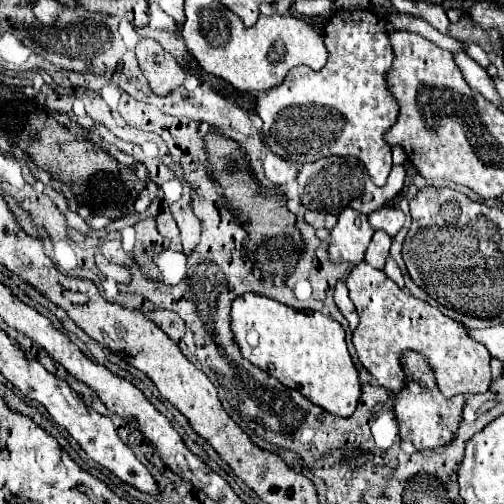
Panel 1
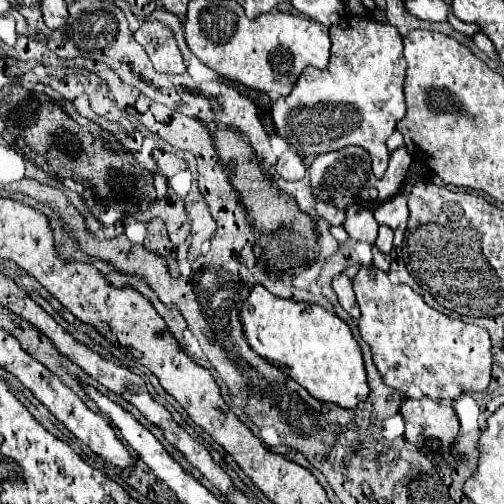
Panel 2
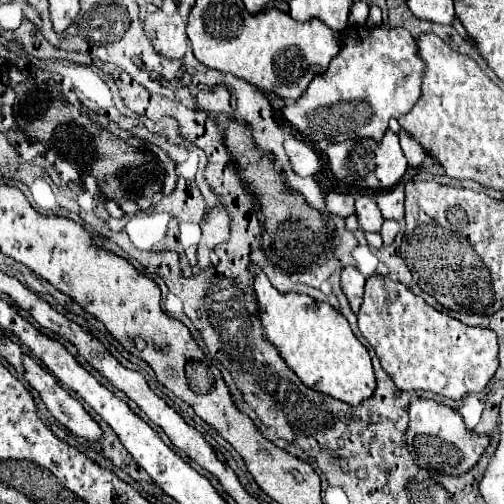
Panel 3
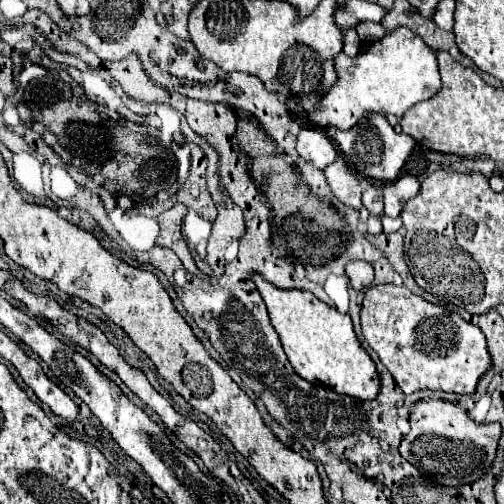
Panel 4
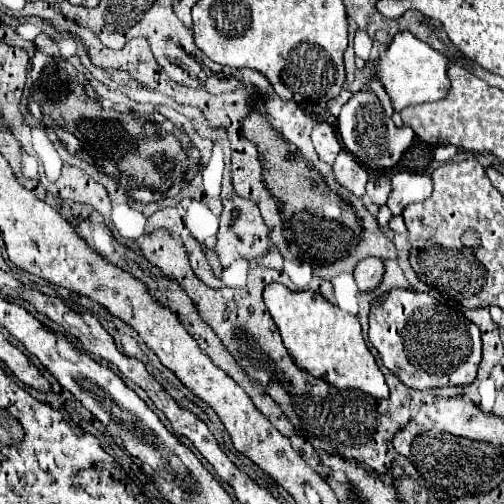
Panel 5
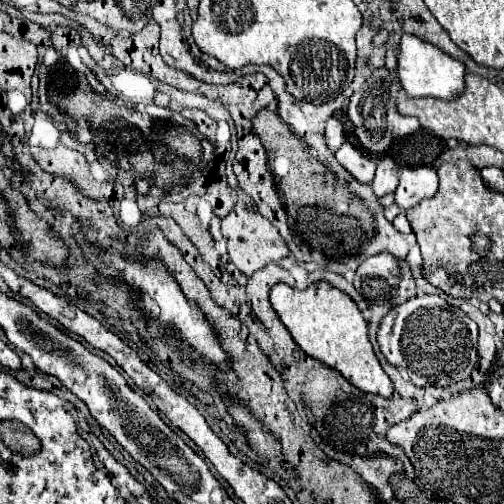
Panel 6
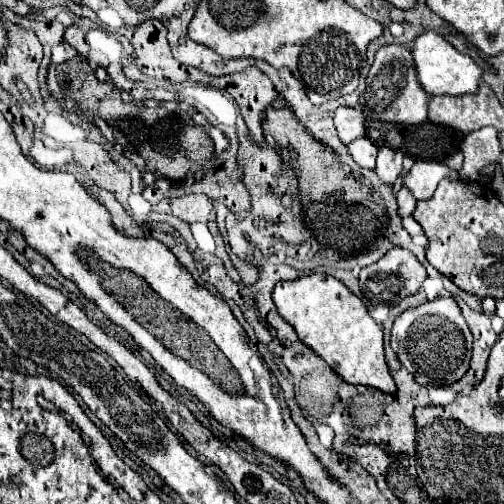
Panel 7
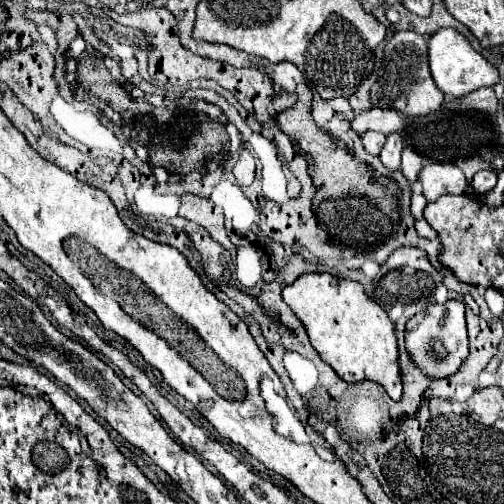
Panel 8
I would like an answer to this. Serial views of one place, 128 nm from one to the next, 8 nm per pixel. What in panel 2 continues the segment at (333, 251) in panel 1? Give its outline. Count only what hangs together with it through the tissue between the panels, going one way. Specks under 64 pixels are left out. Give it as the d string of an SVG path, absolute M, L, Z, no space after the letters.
M352 204L352 208L346 210L346 220L342 226L348 232L348 236L356 242L370 246L376 242L378 224L376 220L372 220L372 212L360 204Z

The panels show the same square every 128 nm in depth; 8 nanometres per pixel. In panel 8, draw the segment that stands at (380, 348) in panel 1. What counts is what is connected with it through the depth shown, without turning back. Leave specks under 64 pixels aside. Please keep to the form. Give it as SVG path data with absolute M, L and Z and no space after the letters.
M446 300L444 304L430 304L406 322L404 332L406 352L428 378L448 378L456 374L462 362L468 358L468 334L464 320L464 304L458 300Z

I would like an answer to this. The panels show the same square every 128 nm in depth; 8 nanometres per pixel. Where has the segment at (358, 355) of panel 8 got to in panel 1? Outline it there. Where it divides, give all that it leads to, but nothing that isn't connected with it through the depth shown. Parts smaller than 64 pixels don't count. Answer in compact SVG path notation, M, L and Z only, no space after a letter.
M244 294L232 302L230 328L242 356L278 378L284 386L298 390L312 404L330 414L348 418L354 414L360 398L358 370L346 348L342 326L320 312L300 312L276 300Z

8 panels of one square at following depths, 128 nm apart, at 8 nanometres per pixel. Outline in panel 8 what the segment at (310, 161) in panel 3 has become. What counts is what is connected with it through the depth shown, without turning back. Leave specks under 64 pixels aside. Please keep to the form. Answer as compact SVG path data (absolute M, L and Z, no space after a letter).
M372 108L364 114L354 116L354 120L350 122L350 128L358 136L364 136L364 132L368 132L368 130L376 130L376 132L382 132L382 134L392 134L392 132L400 132L404 128L404 124L406 124L406 116L400 116L392 110Z

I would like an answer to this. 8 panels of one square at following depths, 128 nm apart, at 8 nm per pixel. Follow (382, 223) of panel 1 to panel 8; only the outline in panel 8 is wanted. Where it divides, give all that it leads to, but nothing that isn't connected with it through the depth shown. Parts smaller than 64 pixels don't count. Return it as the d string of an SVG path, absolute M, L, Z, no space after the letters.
M442 162L426 164L418 174L418 182L422 184L422 194L428 202L436 200L436 196L442 196L444 192L462 194L468 186L468 180L460 168Z

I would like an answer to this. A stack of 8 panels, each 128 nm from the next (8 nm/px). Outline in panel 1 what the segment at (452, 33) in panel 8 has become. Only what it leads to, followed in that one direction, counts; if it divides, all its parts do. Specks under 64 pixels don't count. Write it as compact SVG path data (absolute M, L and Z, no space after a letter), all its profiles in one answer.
M338 10L324 26L328 62L320 72L292 68L282 84L256 98L256 114L262 120L262 140L280 158L304 164L324 156L354 156L364 162L376 186L384 186L392 170L392 150L384 144L384 132L398 116L398 104L384 84L384 72L392 66L386 22L370 10Z

